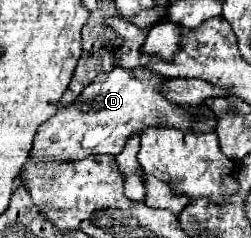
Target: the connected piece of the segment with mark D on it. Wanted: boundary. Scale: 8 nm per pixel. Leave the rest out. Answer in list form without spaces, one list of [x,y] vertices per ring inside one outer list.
[[[115,66],[111,72],[99,74],[71,106],[59,108],[51,122],[39,126],[31,150],[31,162],[77,162],[93,154],[117,156],[123,152],[125,142],[133,132],[155,124],[193,132],[215,130],[215,116],[211,110],[203,108],[209,116],[207,122],[191,126],[191,118],[159,94],[159,82],[163,82],[163,78],[159,78],[159,74],[151,74],[149,70],[119,70],[119,66]]]

